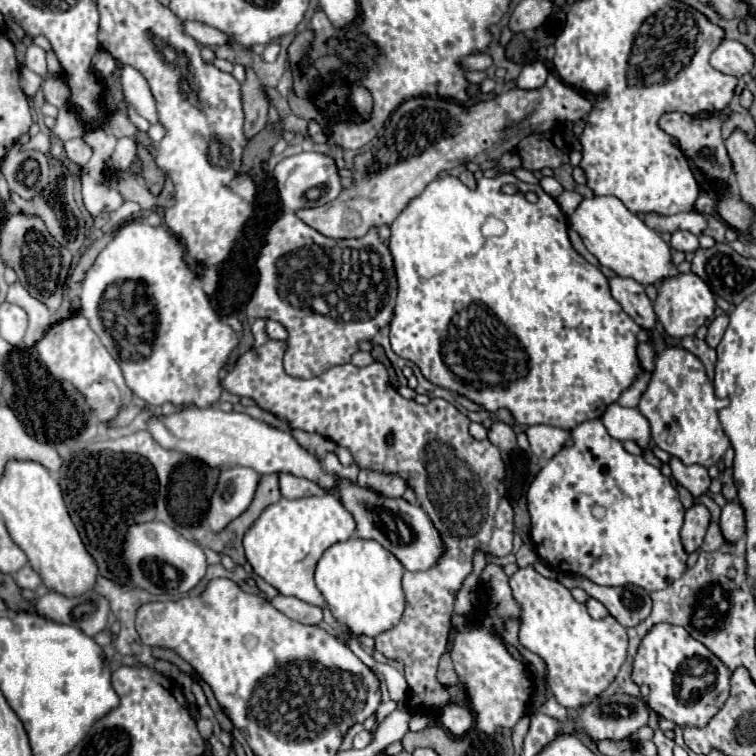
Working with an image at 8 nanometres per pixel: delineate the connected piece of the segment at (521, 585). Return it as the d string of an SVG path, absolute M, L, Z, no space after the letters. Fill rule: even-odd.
M533 566L521 568L509 580L515 600L521 604L519 642L547 662L547 682L561 706L579 710L597 694L609 688L621 664L627 658L627 630L613 618L593 620L585 604L579 604L571 592L557 580L535 572Z

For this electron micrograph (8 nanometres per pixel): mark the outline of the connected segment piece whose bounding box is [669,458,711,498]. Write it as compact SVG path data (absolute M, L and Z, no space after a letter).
M671 458L669 460L669 466L671 466L671 472L673 472L673 478L681 486L685 486L695 498L701 496L703 492L707 492L709 484L711 484L711 478L707 474L707 468L697 466L697 464L685 466L679 458Z

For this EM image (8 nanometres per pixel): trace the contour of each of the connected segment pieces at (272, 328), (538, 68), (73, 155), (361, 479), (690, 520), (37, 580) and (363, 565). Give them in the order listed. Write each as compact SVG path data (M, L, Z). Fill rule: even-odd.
M269 320L265 324L265 332L267 332L267 336L271 340L285 340L287 338L287 330L279 322L275 322L275 320Z
M535 60L535 62L529 62L521 70L521 74L517 78L517 86L523 90L533 90L533 88L541 88L545 84L545 80L547 80L547 68L543 62Z
M73 138L73 140L65 142L65 154L71 162L85 166L91 158L91 146L83 138Z
M361 470L357 476L357 482L361 486L377 490L379 494L389 496L389 498L403 496L403 492L407 488L407 482L399 474L381 474L375 470Z
M693 504L685 512L685 524L681 528L681 540L683 540L683 546L689 554L701 546L703 536L705 536L707 526L709 526L709 516L711 514L703 504Z
M25 566L15 574L15 582L19 588L27 588L27 590L37 590L41 586L41 576L31 568Z
M349 538L327 548L317 562L315 584L325 596L333 616L345 624L353 634L379 636L393 628L405 608L405 596L401 590L403 564L375 540Z

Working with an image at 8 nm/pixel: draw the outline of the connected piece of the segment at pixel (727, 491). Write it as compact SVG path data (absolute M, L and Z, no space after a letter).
M725 470L719 478L721 478L721 482L723 482L723 490L721 490L721 494L725 496L725 500L735 500L735 498L737 498L737 488L735 488L735 484L733 484L731 470Z

